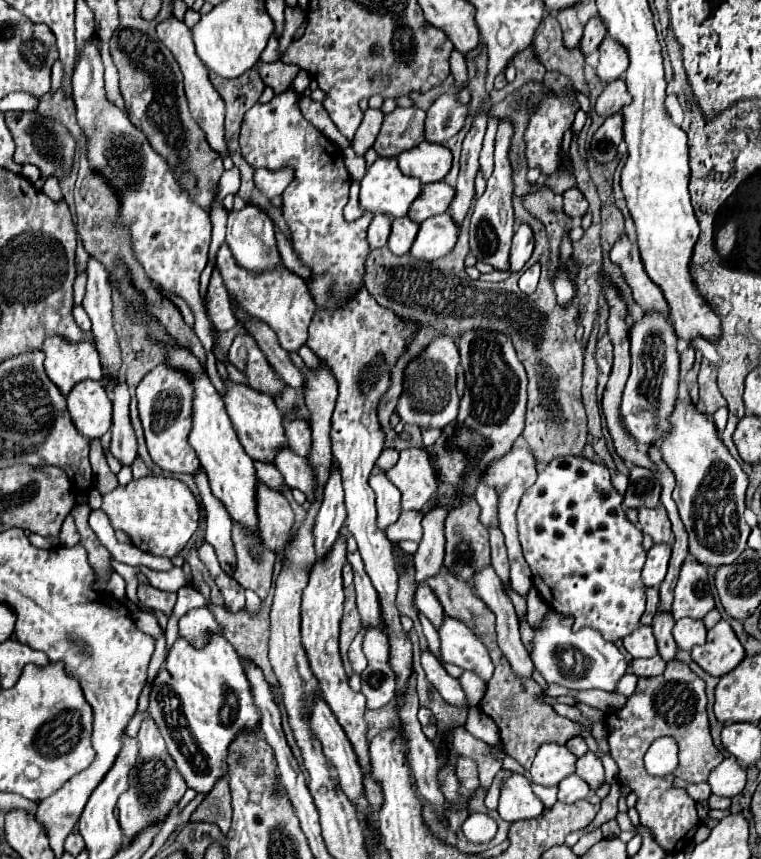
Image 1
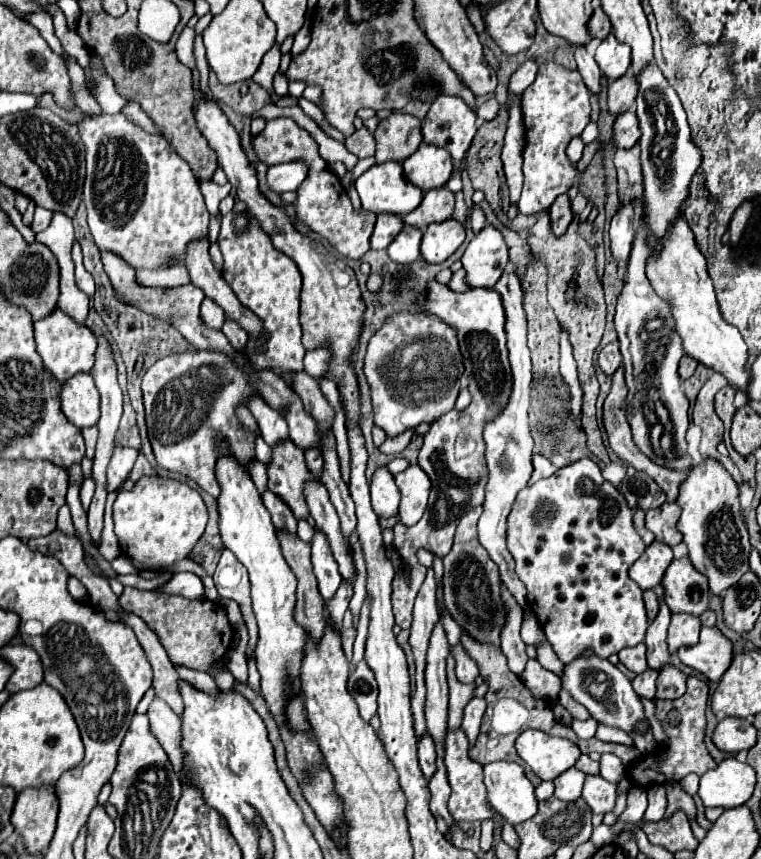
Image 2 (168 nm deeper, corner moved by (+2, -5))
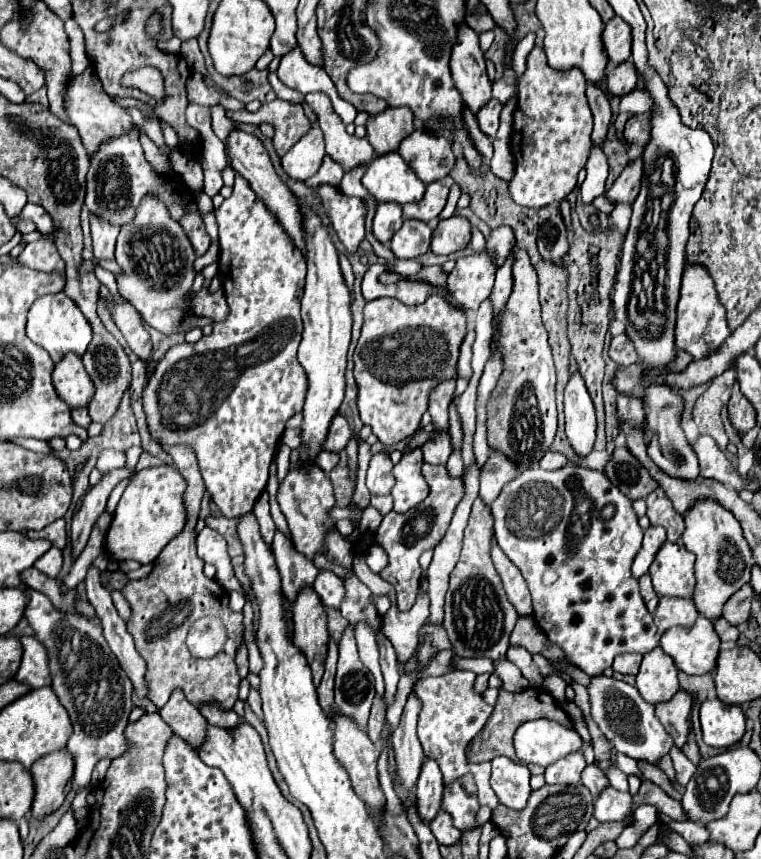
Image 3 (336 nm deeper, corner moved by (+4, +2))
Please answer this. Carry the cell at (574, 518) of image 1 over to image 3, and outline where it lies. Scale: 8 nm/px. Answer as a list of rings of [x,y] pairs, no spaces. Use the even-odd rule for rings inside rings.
[[[569,464],[555,472],[531,468],[519,472],[515,480],[503,486],[501,494],[491,502],[495,516],[495,538],[505,556],[521,570],[531,596],[533,596],[533,618],[547,638],[561,646],[567,658],[571,658],[587,676],[603,674],[617,654],[639,652],[647,654],[659,646],[657,628],[653,616],[647,612],[639,594],[639,582],[631,576],[631,562],[641,550],[643,528],[637,522],[637,514],[631,508],[631,500],[615,488],[603,472],[595,472],[583,466]],[[579,496],[589,500],[591,516],[581,520],[581,530],[573,530],[573,518]],[[609,506],[609,518],[603,518],[603,508]]]

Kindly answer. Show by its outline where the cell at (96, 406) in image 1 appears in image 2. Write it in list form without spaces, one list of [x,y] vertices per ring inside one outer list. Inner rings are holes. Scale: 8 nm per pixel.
[[[73,375],[63,385],[61,391],[61,409],[69,423],[79,429],[97,425],[99,419],[99,391],[91,375]]]

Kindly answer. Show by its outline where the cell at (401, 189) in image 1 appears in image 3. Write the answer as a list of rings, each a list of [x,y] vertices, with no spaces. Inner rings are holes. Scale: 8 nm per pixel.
[[[397,152],[377,156],[363,176],[363,186],[377,202],[409,204],[419,202],[425,192],[425,184],[405,164]]]

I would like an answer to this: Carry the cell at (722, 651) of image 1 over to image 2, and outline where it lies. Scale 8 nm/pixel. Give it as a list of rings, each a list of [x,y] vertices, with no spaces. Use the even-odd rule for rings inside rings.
[[[703,627],[699,643],[679,649],[677,655],[683,665],[703,673],[709,681],[719,681],[733,661],[733,643],[717,627]]]

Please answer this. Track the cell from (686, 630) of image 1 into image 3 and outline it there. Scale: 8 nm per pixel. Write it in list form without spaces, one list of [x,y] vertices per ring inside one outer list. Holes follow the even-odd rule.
[[[661,598],[655,610],[655,626],[663,634],[671,626],[691,626],[697,620],[697,610],[691,598]]]

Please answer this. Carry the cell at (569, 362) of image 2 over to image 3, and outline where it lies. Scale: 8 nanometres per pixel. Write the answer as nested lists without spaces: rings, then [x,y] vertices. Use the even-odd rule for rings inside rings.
[[[573,374],[565,388],[565,434],[579,458],[593,450],[595,408],[581,374]]]

